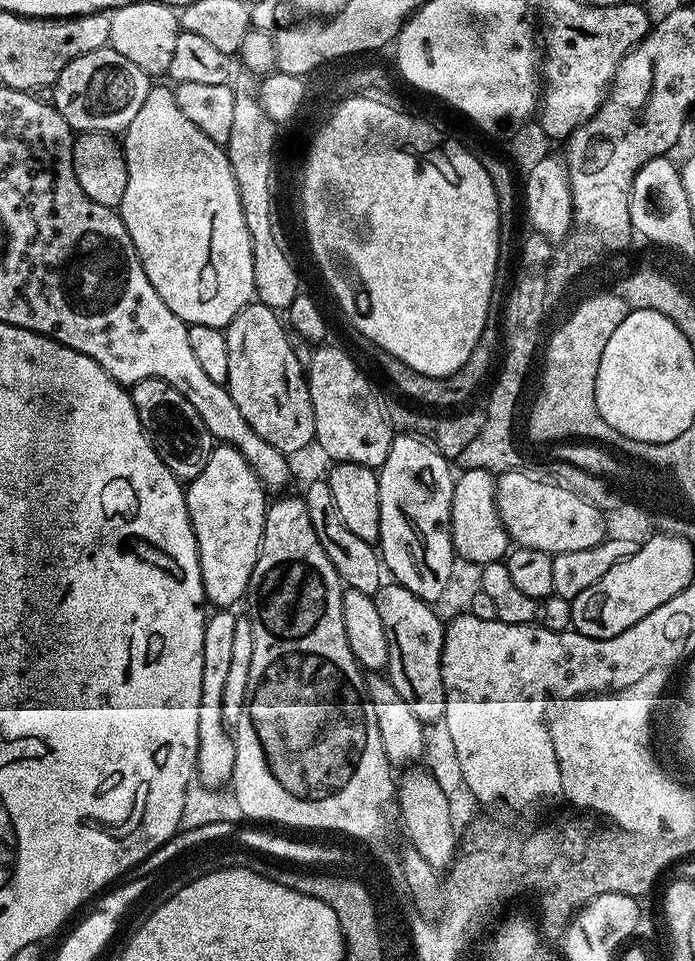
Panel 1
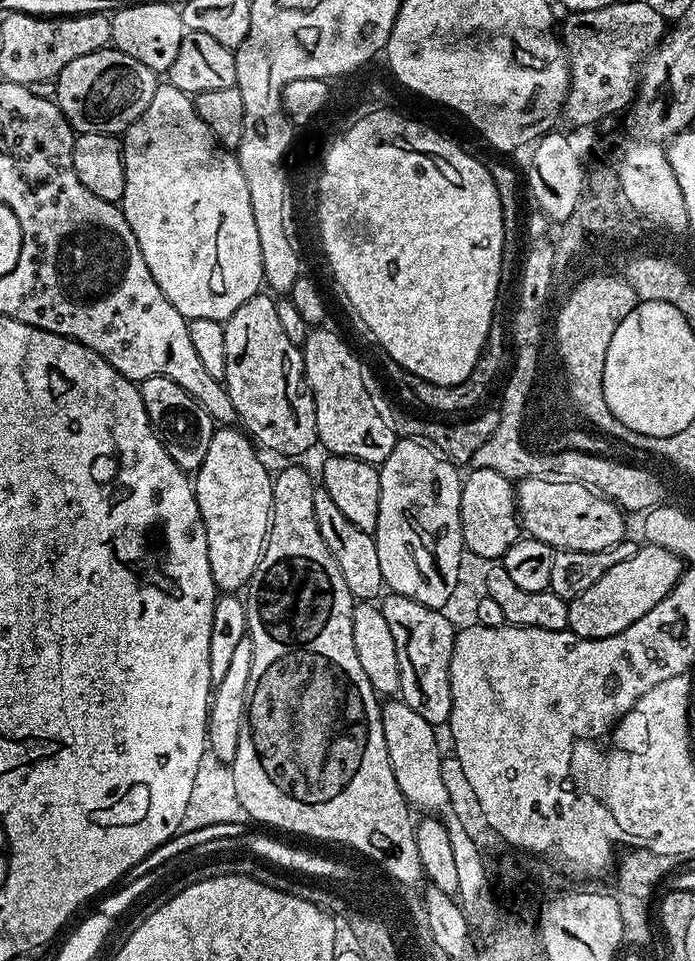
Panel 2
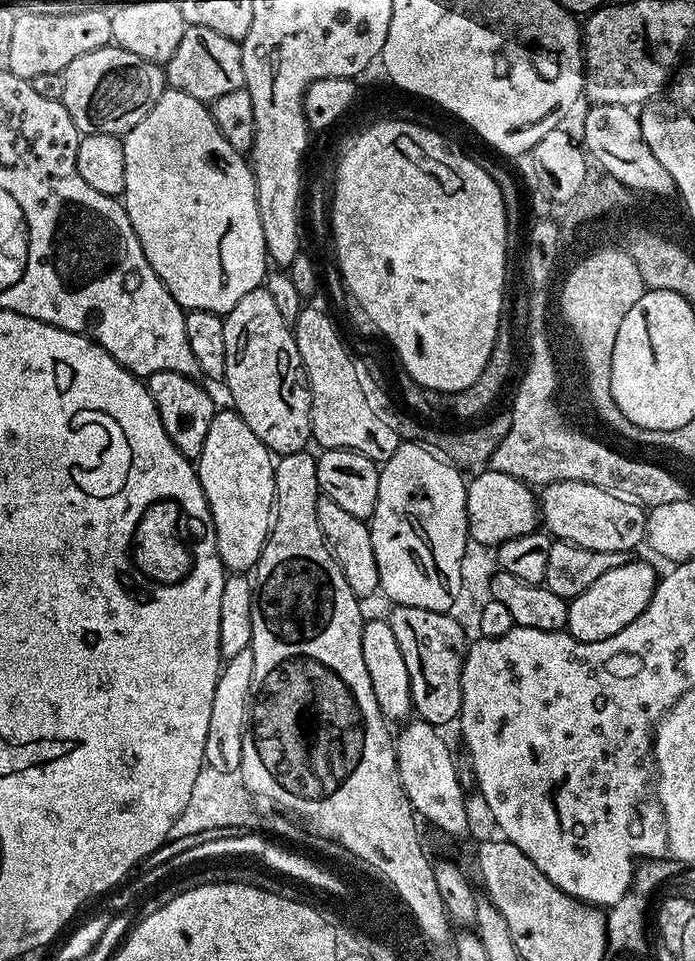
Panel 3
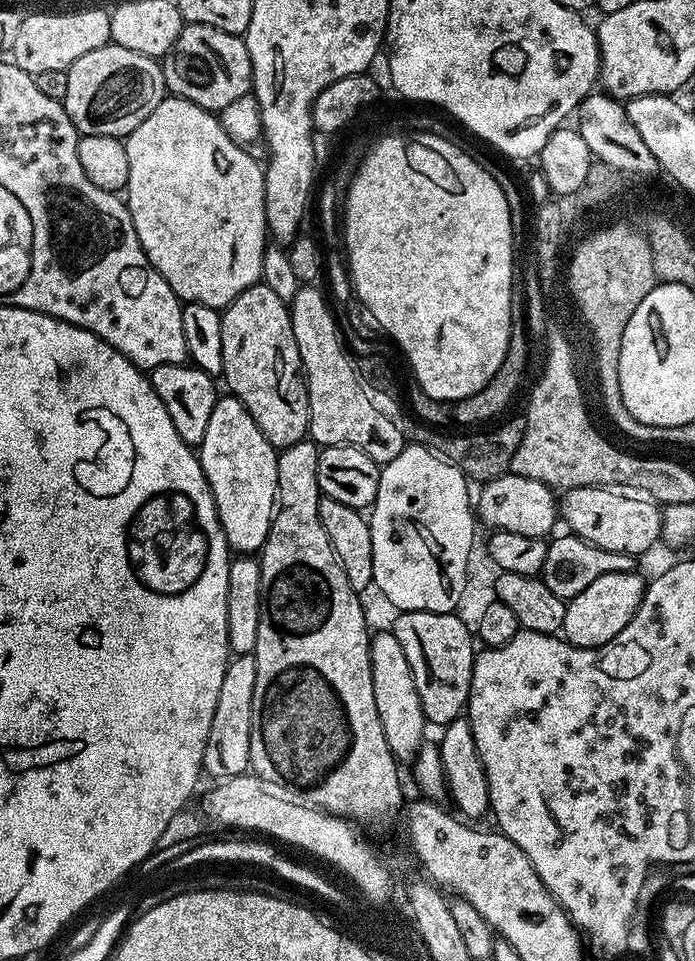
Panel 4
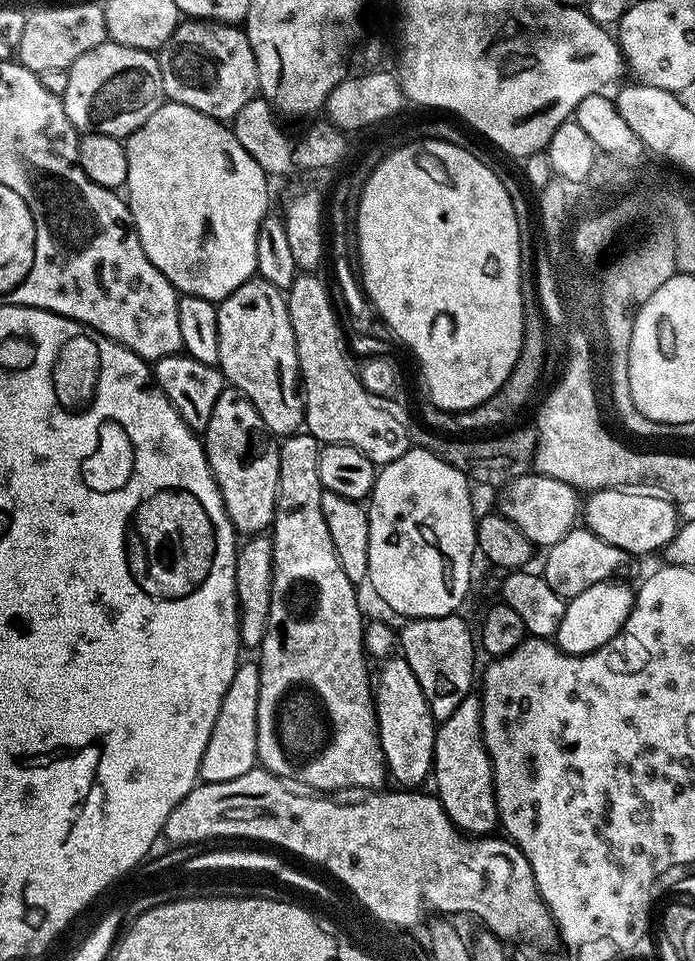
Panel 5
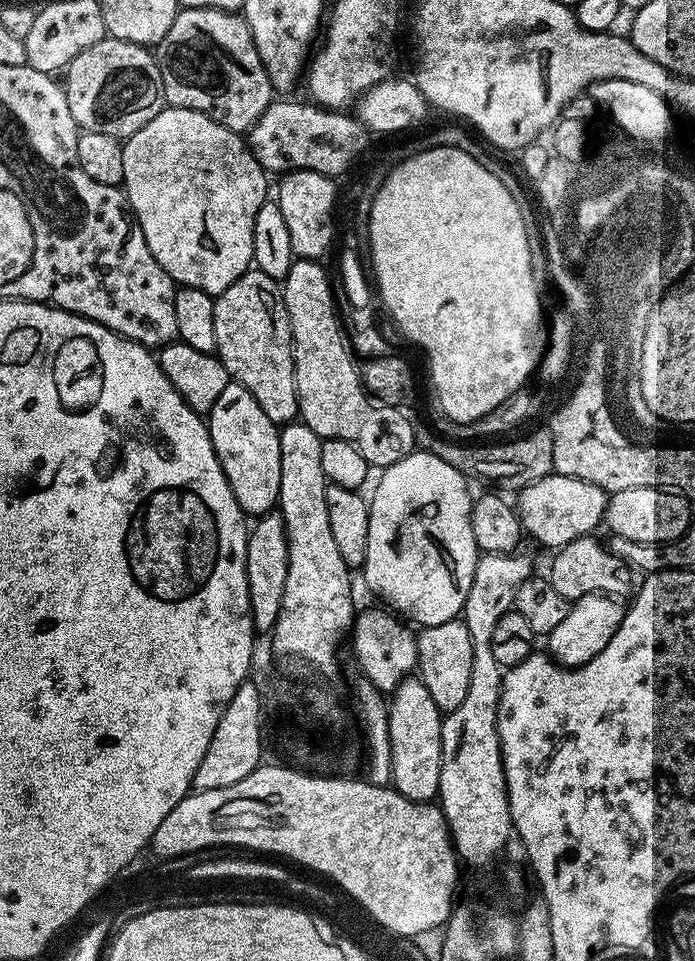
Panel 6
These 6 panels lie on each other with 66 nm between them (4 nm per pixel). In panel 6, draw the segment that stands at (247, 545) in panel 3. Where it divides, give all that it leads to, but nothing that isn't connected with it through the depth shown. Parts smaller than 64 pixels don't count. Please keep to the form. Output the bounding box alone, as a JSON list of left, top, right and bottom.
[206,382,280,518]

